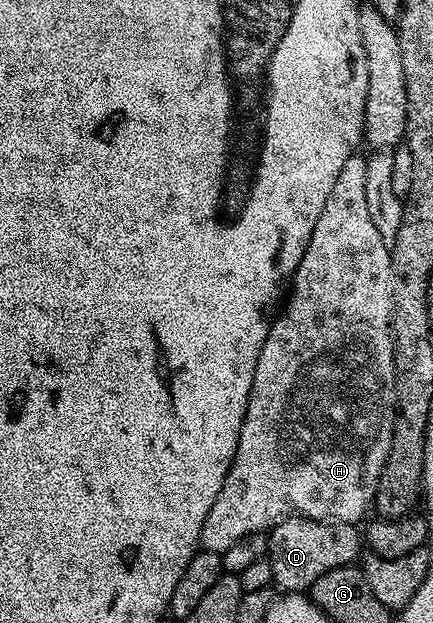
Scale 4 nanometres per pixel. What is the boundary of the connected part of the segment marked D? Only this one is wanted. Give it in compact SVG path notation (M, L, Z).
M295 515L273 525L268 533L268 556L272 564L272 580L284 591L308 591L326 571L334 571L343 565L351 565L361 556L362 533L352 523L312 521Z

